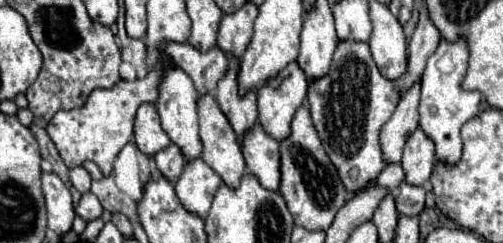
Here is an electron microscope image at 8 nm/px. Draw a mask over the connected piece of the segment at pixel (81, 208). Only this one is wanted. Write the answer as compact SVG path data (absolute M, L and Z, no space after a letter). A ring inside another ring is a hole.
M87 192L87 194L83 194L81 196L81 202L79 202L79 206L75 208L75 212L81 216L81 218L85 218L87 222L91 222L91 220L95 220L95 218L99 218L101 216L101 204L99 204L99 200L95 198L95 194L91 194L91 192Z

